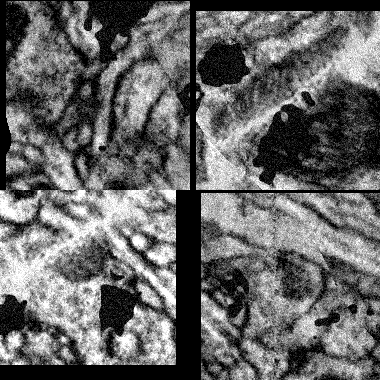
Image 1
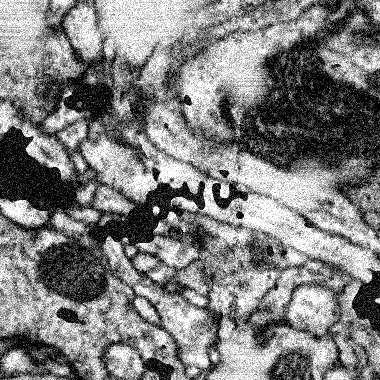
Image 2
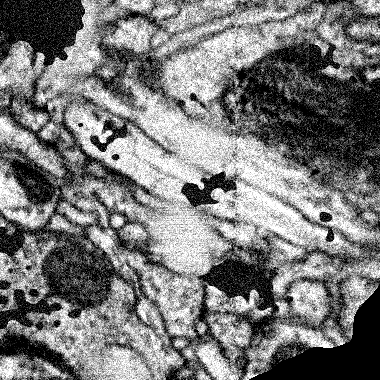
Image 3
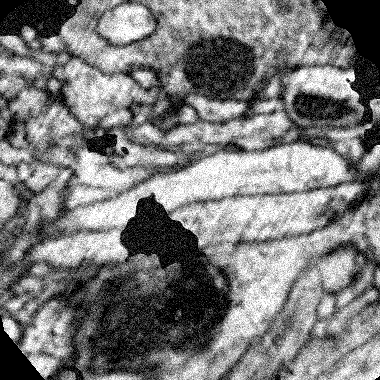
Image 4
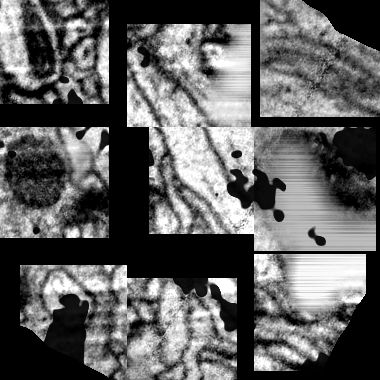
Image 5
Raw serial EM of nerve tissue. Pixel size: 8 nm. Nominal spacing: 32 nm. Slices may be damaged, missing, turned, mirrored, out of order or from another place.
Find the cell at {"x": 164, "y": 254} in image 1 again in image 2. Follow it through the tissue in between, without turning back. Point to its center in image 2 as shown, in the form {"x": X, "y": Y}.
{"x": 162, "y": 275}

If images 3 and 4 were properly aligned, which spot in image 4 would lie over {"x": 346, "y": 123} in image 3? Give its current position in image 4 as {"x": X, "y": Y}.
{"x": 116, "y": 330}

